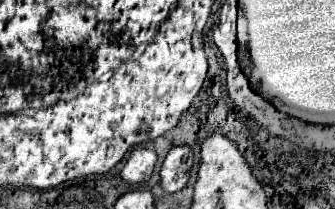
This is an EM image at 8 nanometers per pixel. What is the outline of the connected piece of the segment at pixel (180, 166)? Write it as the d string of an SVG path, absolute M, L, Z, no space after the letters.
M176 146L168 152L160 168L160 186L166 192L178 192L188 182L192 168L192 150L188 146Z

